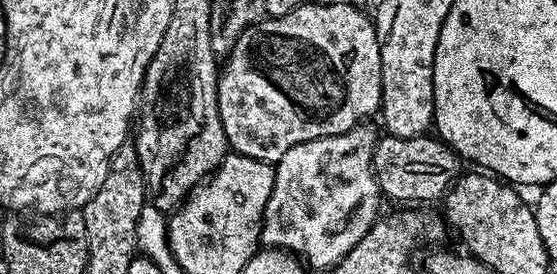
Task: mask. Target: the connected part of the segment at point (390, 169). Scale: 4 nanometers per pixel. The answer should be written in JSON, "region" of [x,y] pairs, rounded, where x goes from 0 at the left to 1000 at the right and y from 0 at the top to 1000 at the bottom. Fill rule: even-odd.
{"region":[[[776,493],[759,500],[684,496],[668,544],[668,620],[675,679],[691,723],[706,719],[718,741],[754,741],[795,723],[811,664],[828,642],[828,577],[820,573],[795,515]]]}

